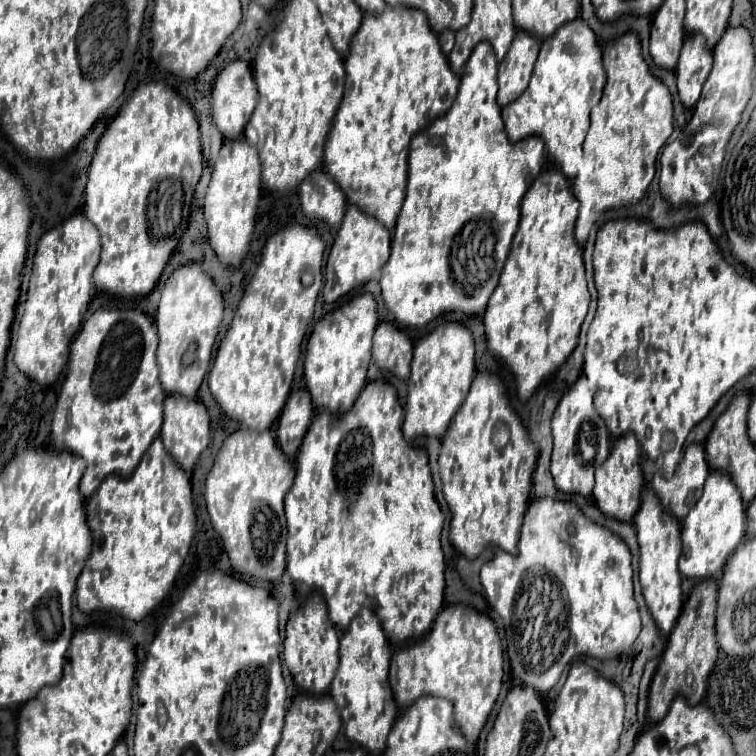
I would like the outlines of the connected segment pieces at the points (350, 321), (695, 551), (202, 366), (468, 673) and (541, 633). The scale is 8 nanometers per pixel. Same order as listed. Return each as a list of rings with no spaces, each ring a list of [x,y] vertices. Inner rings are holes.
[[[356,294],[344,306],[336,308],[316,322],[304,358],[304,378],[312,402],[332,414],[344,414],[352,408],[354,400],[366,386],[366,372],[370,366],[372,334],[378,324],[376,302],[372,294]]]
[[[710,472],[702,498],[694,504],[688,516],[682,520],[682,556],[678,568],[688,578],[712,578],[720,576],[728,556],[744,540],[746,532],[746,506],[738,488],[728,474]]]
[[[202,262],[182,264],[170,274],[162,288],[160,304],[154,316],[160,338],[156,360],[164,392],[196,398],[196,392],[212,358],[212,346],[218,336],[222,312],[222,292],[214,284],[214,280],[204,272]]]
[[[464,604],[446,606],[434,620],[430,634],[424,640],[418,640],[416,644],[406,646],[406,648],[398,648],[392,654],[390,686],[396,696],[398,706],[402,706],[402,708],[410,706],[420,696],[438,696],[438,698],[450,700],[454,704],[456,724],[460,726],[460,730],[464,732],[468,742],[476,742],[480,736],[480,730],[486,724],[488,714],[492,712],[492,706],[500,694],[500,688],[502,688],[502,642],[500,642],[494,620],[490,620],[486,614],[474,610],[472,606],[464,606]]]
[[[540,498],[532,500],[526,510],[518,548],[516,556],[496,549],[480,570],[488,604],[504,622],[508,658],[516,680],[544,694],[558,682],[574,656],[586,654],[608,660],[634,644],[640,634],[640,612],[632,588],[632,554],[618,534],[590,520],[574,502]]]

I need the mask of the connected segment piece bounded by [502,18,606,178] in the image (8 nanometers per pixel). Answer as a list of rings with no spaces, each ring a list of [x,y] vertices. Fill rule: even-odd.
[[[582,18],[562,24],[550,38],[542,40],[532,80],[520,98],[502,108],[506,134],[512,142],[538,134],[546,142],[550,156],[568,178],[574,178],[582,162],[582,142],[588,132],[588,112],[598,104],[606,74],[596,34]],[[596,78],[596,86],[594,86]]]

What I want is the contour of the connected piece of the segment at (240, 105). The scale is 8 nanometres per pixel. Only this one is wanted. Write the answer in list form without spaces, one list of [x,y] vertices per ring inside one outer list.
[[[242,58],[232,60],[216,76],[214,86],[212,86],[212,96],[210,96],[212,118],[214,118],[216,128],[222,132],[222,136],[226,136],[226,138],[238,138],[244,132],[244,126],[250,120],[250,114],[252,114],[252,110],[256,106],[256,100],[258,100],[258,92],[256,92],[256,82],[252,78],[250,64],[246,60],[242,60]]]

